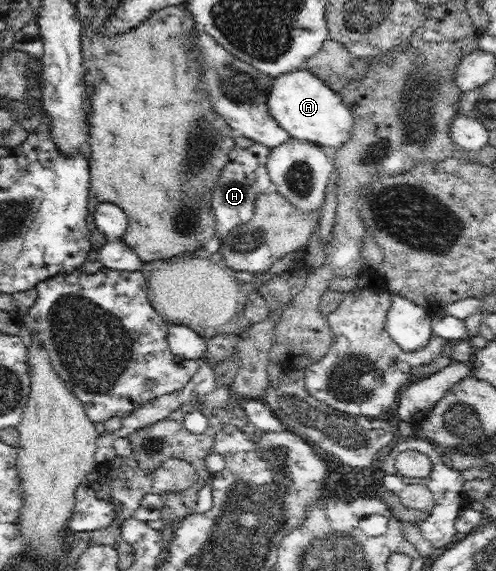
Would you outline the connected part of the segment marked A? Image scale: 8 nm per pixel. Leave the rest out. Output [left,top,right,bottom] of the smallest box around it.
[267,68,353,149]

